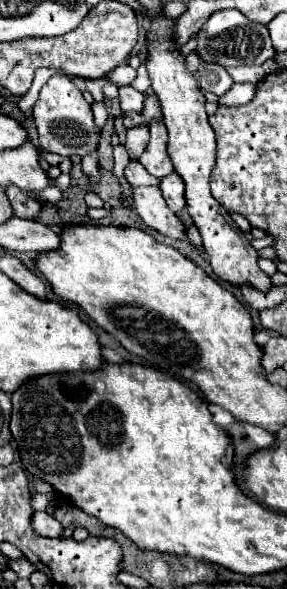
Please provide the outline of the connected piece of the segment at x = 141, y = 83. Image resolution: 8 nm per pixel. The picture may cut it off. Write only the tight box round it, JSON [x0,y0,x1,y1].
[133,60,149,94]

